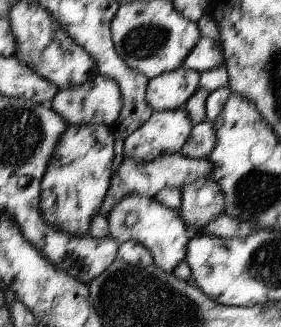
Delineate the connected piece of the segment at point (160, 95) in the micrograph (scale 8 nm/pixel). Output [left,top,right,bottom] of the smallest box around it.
[146,65,201,112]

